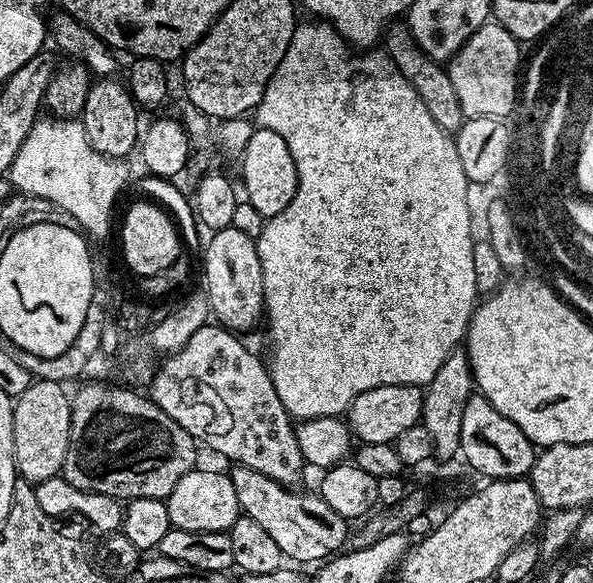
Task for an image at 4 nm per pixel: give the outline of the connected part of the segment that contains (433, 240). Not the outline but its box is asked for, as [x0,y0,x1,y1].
[254,22,478,421]

